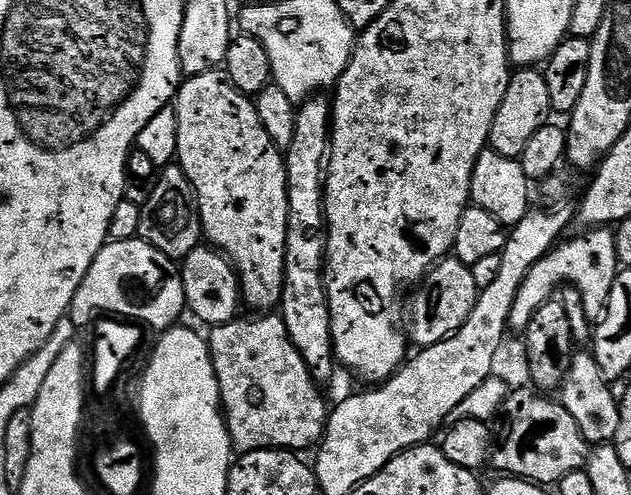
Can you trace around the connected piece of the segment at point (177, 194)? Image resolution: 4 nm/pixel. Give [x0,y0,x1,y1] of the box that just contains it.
[138,163,204,259]

